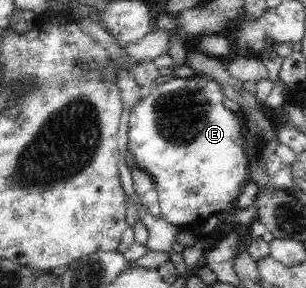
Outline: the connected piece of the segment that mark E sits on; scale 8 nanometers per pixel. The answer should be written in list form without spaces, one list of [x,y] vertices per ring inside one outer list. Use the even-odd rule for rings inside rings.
[[[203,73],[195,74],[194,77],[176,77],[159,85],[154,85],[151,89],[146,90],[142,99],[130,110],[128,122],[129,144],[127,149],[135,159],[135,165],[140,170],[152,177],[153,183],[157,186],[159,192],[159,204],[156,205],[160,210],[160,218],[177,228],[179,227],[199,227],[205,223],[212,215],[220,212],[227,212],[235,207],[235,203],[243,188],[249,182],[248,163],[249,158],[245,149],[245,135],[242,130],[242,120],[239,113],[231,111],[225,107],[225,95],[221,90],[221,85],[214,81],[213,78]]]

